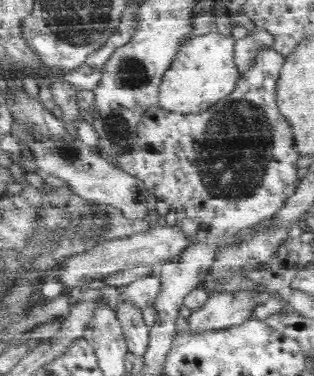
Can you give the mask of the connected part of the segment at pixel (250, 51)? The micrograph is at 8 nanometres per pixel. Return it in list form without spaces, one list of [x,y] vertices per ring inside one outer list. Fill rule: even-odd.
[[[256,28],[249,32],[245,38],[237,40],[236,49],[234,49],[234,56],[236,56],[236,63],[240,67],[240,72],[249,69],[256,60],[256,56],[262,50],[275,49],[277,37],[266,29]]]

